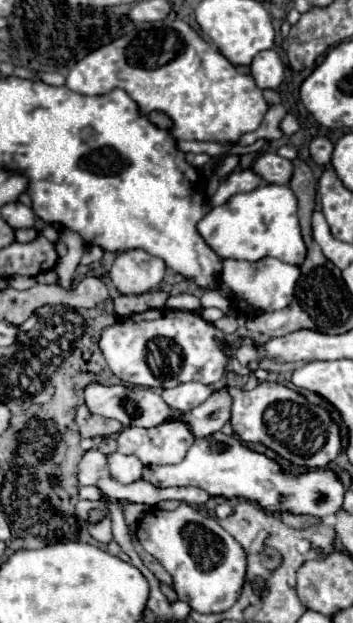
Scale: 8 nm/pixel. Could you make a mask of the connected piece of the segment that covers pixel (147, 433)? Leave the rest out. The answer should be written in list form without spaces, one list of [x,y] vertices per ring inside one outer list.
[[[165,421],[158,429],[126,427],[118,435],[118,451],[136,455],[144,465],[178,463],[192,443],[194,435],[182,421]]]

